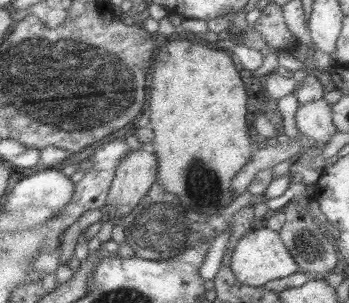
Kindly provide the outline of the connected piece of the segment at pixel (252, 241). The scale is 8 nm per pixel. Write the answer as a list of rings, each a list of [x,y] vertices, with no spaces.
[[[259,224],[233,243],[227,262],[238,282],[246,286],[261,287],[265,282],[284,278],[299,271],[298,263],[290,256],[279,233],[279,230]]]

